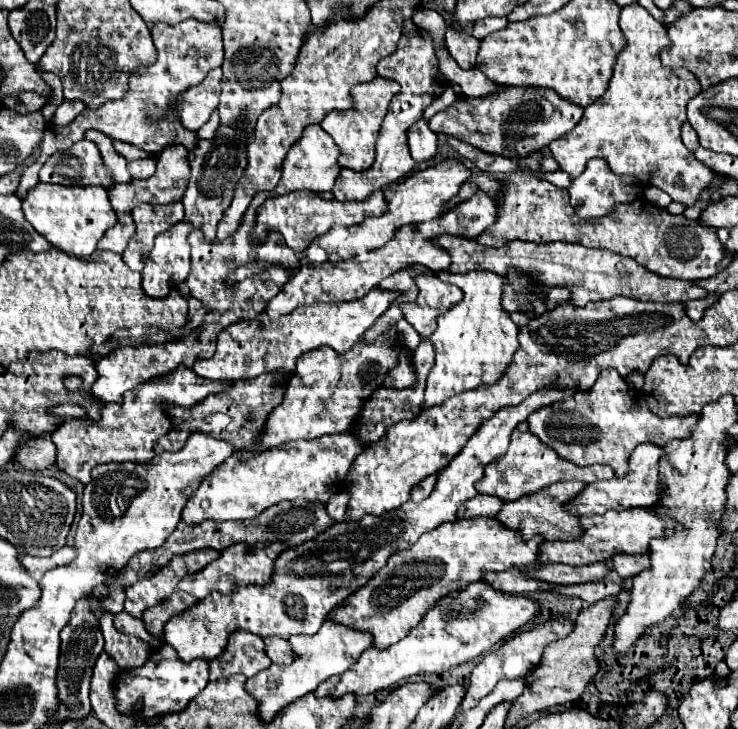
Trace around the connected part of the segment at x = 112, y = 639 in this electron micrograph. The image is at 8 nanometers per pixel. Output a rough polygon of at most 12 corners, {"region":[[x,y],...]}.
{"region":[[109,614],[101,618],[105,652],[121,670],[139,668],[149,644],[117,632]]}

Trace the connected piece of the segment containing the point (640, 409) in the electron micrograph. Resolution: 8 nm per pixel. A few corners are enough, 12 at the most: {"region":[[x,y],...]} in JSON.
{"region":[[611,368],[527,418],[577,466],[627,468],[637,444],[687,438]]}

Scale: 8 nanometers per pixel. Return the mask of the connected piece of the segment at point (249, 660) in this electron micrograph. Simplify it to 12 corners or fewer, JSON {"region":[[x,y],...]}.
{"region":[[237,630],[221,656],[209,660],[209,680],[251,678],[269,666],[263,640]]}

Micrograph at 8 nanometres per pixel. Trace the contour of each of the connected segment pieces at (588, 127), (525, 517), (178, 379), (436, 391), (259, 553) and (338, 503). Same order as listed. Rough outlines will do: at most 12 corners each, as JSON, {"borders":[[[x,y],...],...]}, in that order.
{"borders":[[[623,6],[607,92],[549,144],[691,206],[715,176],[681,140],[701,92],[661,66],[667,28]],[[557,482],[505,502],[497,520],[525,538],[577,540],[569,502],[585,482]],[[191,368],[141,382],[101,422],[51,434],[59,470],[83,484],[109,462],[147,464],[173,430],[193,408],[231,380]],[[441,270],[465,296],[429,336],[421,412],[497,382],[519,348],[503,276]],[[285,544],[221,550],[179,590],[203,600],[235,582],[265,584]],[[345,492],[333,494],[327,502],[331,520],[345,518],[349,496]]]}

